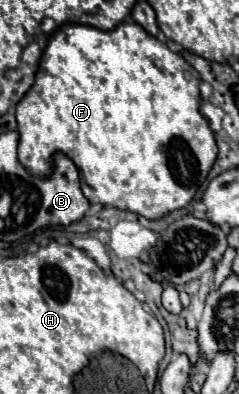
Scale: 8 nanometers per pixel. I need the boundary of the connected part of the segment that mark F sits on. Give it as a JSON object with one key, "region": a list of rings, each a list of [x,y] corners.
{"region":[[[122,22],[114,30],[108,30],[108,32],[92,28],[92,26],[66,24],[64,28],[58,28],[52,34],[52,38],[50,38],[50,42],[48,42],[48,46],[42,54],[40,68],[36,72],[36,82],[26,92],[22,102],[16,106],[16,120],[18,120],[18,132],[20,132],[20,144],[18,144],[20,164],[28,172],[32,172],[36,178],[46,178],[54,168],[54,164],[52,164],[54,154],[60,152],[76,164],[76,168],[84,176],[86,184],[96,190],[96,196],[100,198],[102,206],[114,206],[114,208],[120,208],[120,210],[130,210],[130,212],[136,212],[140,216],[148,218],[148,220],[160,220],[168,212],[184,208],[194,198],[196,190],[208,178],[208,172],[210,172],[210,168],[212,168],[212,164],[218,156],[218,146],[214,148],[214,132],[210,130],[208,120],[200,112],[202,98],[200,98],[198,84],[200,84],[200,74],[180,54],[172,52],[158,38],[148,36],[144,32],[144,28],[140,28],[134,22]]]}

